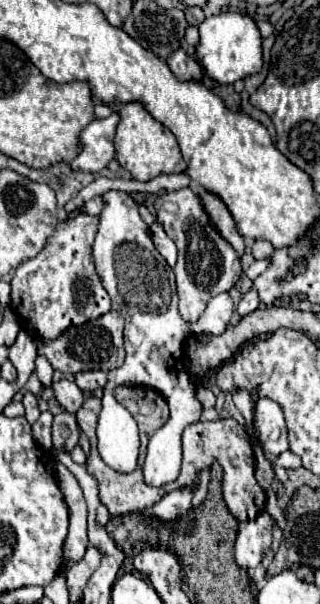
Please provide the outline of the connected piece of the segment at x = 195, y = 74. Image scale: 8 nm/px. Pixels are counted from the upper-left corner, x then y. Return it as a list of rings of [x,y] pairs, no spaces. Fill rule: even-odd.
[[[183,49],[175,51],[167,59],[167,65],[175,73],[175,77],[179,77],[181,81],[193,81],[193,79],[201,79],[203,77],[201,65],[195,61],[195,57],[187,55]]]

